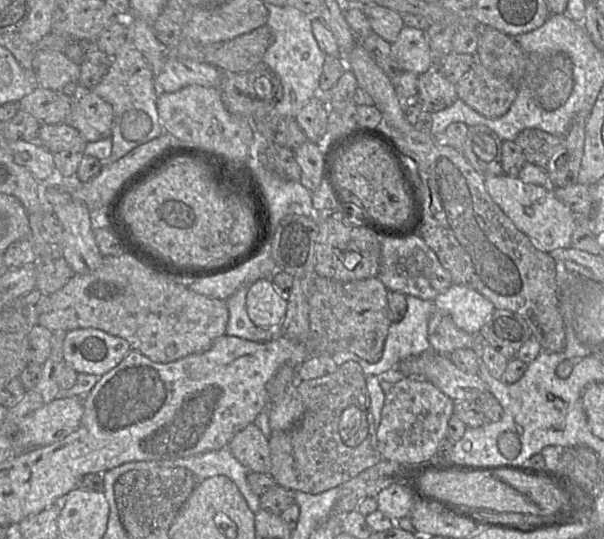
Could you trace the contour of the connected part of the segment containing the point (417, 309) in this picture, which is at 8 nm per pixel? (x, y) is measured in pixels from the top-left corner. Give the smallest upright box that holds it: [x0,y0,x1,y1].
[331,295,435,376]

